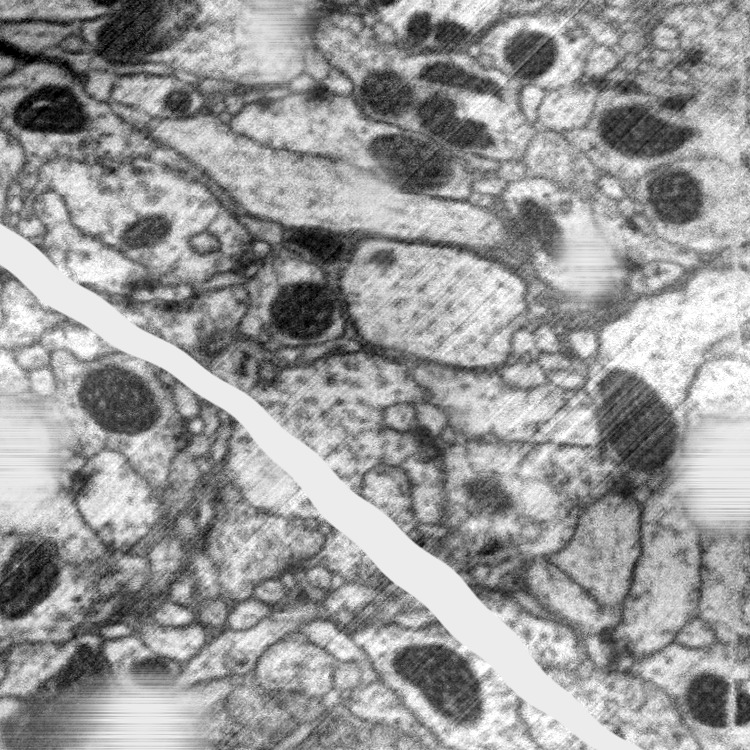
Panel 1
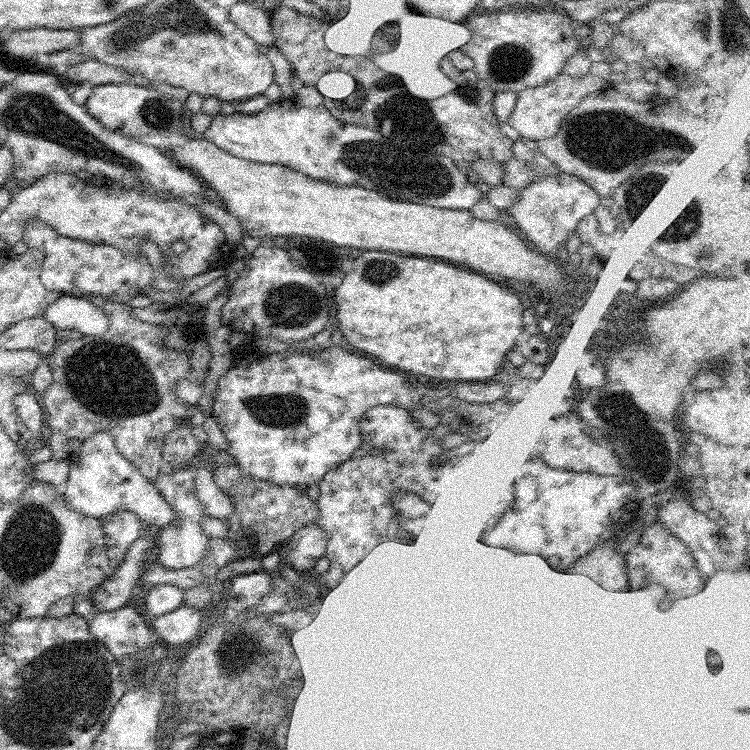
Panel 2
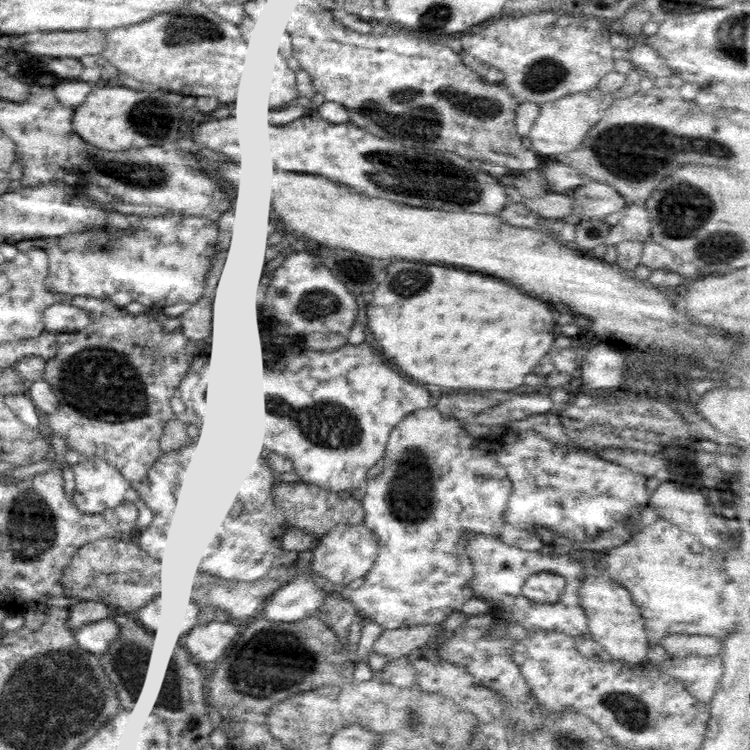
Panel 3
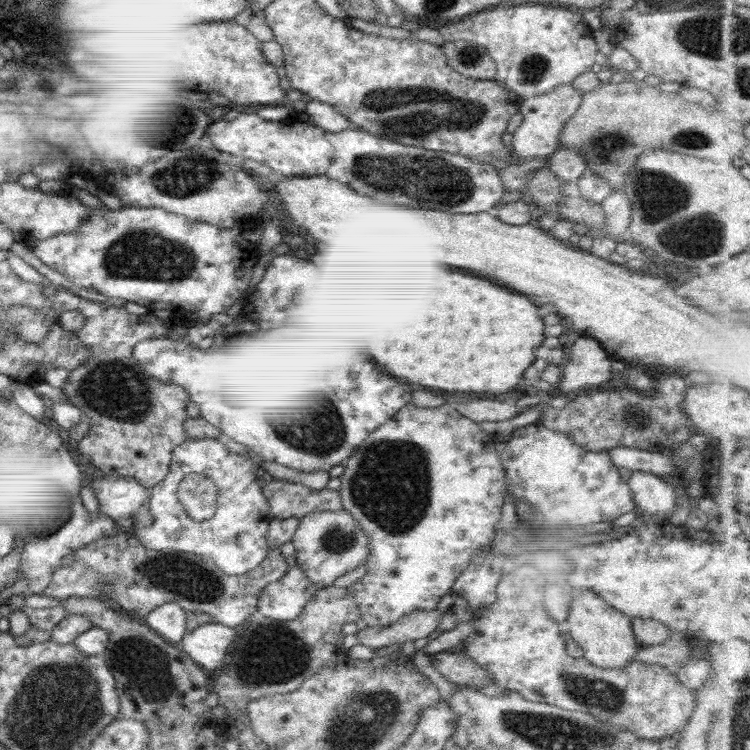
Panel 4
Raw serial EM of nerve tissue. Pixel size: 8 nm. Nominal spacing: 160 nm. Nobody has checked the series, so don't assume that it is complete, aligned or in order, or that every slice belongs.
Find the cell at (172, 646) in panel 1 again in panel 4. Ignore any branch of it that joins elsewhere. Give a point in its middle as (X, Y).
(206, 645)

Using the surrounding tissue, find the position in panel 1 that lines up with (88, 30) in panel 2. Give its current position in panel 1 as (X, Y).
(108, 22)

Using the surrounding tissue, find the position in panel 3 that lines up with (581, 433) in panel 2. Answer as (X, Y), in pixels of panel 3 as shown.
(582, 427)

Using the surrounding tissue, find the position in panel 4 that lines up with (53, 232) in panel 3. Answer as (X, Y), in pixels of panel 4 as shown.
(69, 235)

